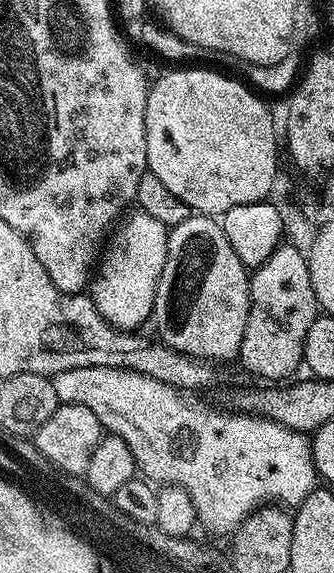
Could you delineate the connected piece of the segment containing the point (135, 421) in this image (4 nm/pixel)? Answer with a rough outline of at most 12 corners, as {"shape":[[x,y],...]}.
{"shape":[[124,368],[51,377],[235,533],[318,487],[311,439]]}

